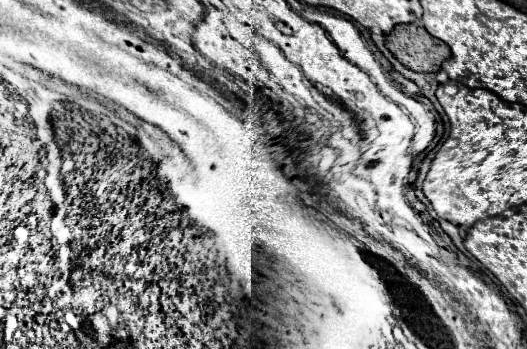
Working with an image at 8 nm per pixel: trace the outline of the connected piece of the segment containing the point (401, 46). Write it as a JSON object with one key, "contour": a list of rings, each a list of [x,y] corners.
{"contour":[[[400,24],[386,36],[390,52],[414,72],[438,72],[442,62],[452,56],[448,44],[432,38],[424,26]]]}

